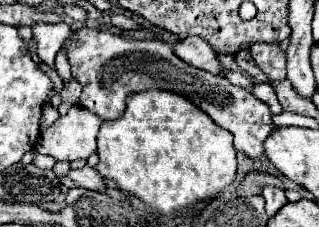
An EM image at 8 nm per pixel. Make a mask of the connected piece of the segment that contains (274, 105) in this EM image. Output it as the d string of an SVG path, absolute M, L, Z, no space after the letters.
M255 84L255 86L253 86L253 94L255 94L259 100L267 102L274 115L283 111L281 104L279 104L279 100L277 100L277 96L275 96L275 92L271 90L271 86L269 86L269 84Z

